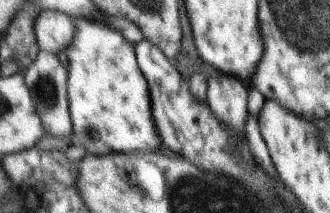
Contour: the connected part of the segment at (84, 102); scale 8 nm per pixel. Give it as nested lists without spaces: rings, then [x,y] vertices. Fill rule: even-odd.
[[[74,19],[74,39],[64,50],[68,63],[68,95],[69,113],[73,125],[73,141],[86,150],[86,153],[96,156],[106,156],[108,153],[154,151],[164,148],[160,139],[158,125],[152,119],[152,99],[146,79],[140,70],[134,53],[134,45],[128,42],[120,31],[112,29],[104,21],[94,19]]]

